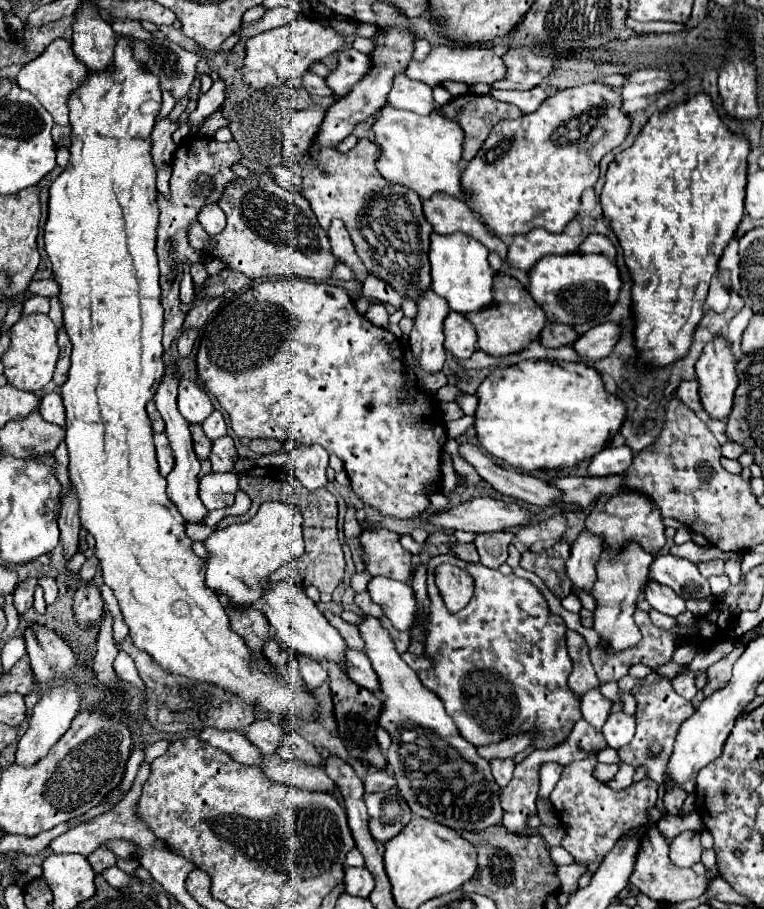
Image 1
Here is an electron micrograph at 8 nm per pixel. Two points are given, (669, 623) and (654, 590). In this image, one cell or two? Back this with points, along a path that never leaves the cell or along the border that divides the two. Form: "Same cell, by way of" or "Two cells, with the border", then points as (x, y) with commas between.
Two cells, with the border (652, 609), (657, 610), (659, 613), (671, 616), (672, 618), (676, 618)

